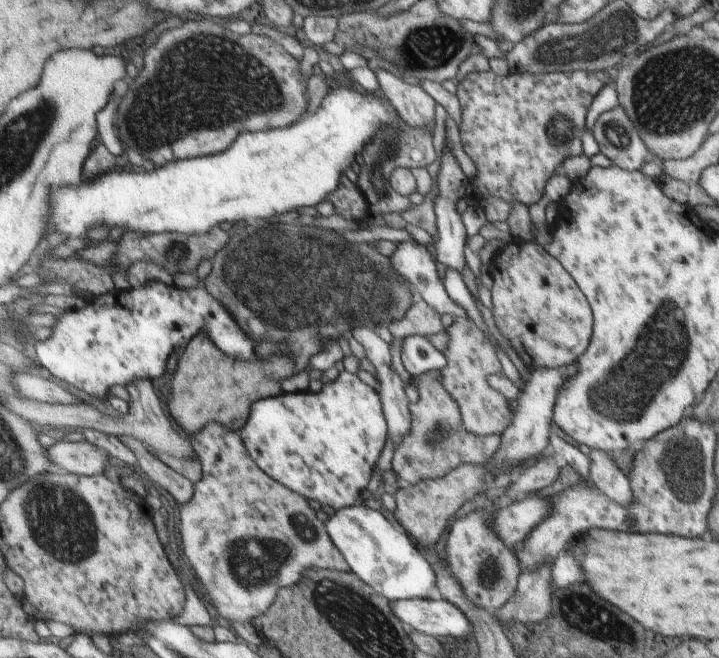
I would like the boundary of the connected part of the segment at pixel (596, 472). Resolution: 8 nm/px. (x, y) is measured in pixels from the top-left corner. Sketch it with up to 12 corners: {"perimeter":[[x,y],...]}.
{"perimeter":[[592,449],[589,480],[607,497],[633,501],[629,478],[609,453]]}

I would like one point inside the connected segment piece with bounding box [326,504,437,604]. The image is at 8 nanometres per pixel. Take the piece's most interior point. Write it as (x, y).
(380, 553)

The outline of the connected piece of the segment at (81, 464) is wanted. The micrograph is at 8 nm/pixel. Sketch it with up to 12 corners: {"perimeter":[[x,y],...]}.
{"perimeter":[[58,441],[48,449],[55,469],[104,474],[112,454],[89,441]]}

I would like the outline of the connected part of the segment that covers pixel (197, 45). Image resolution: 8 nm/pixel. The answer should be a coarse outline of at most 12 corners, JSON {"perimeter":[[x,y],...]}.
{"perimeter":[[214,18],[145,49],[116,119],[158,166],[286,128],[310,81]]}

